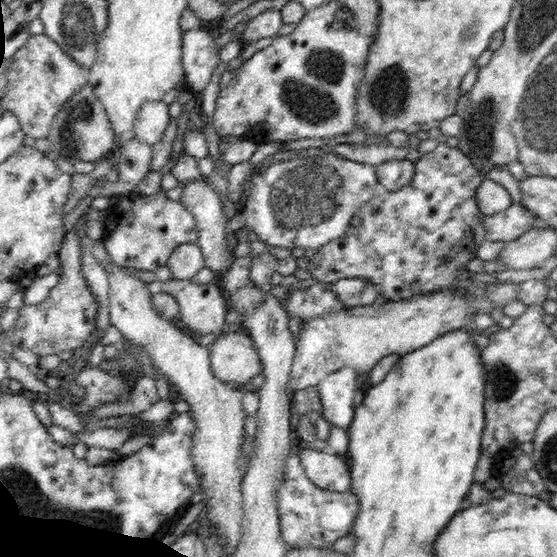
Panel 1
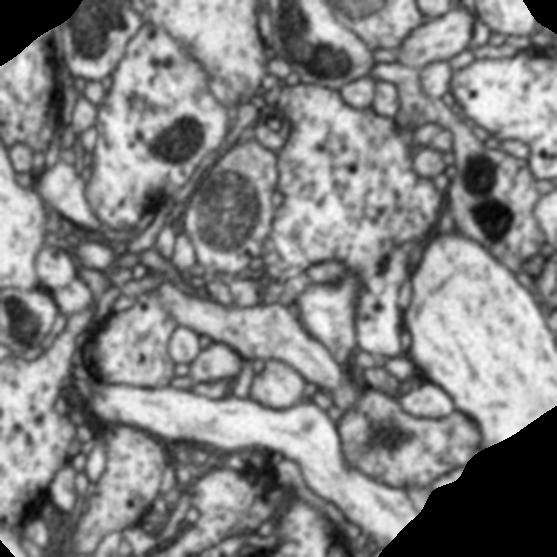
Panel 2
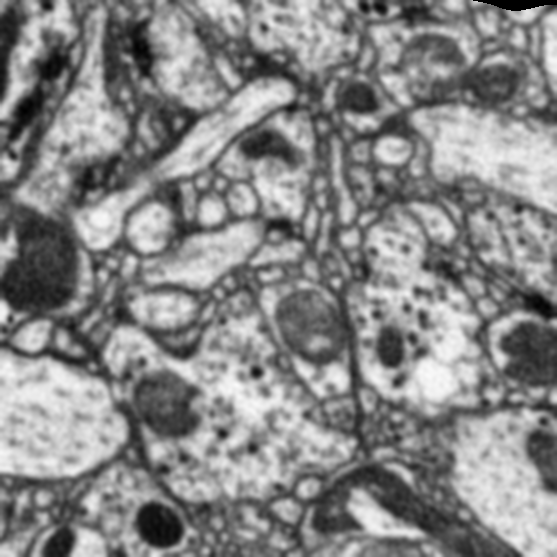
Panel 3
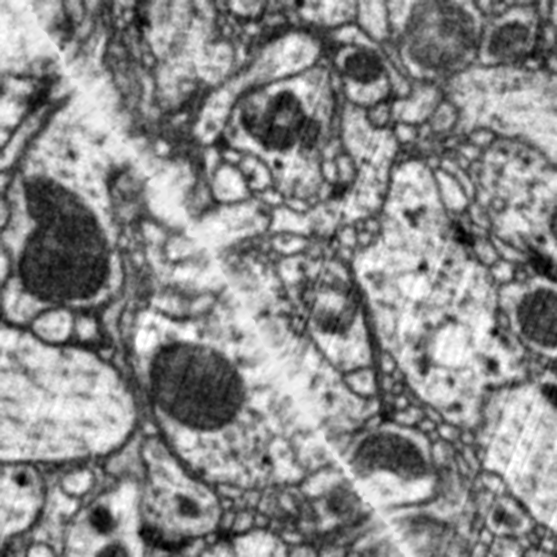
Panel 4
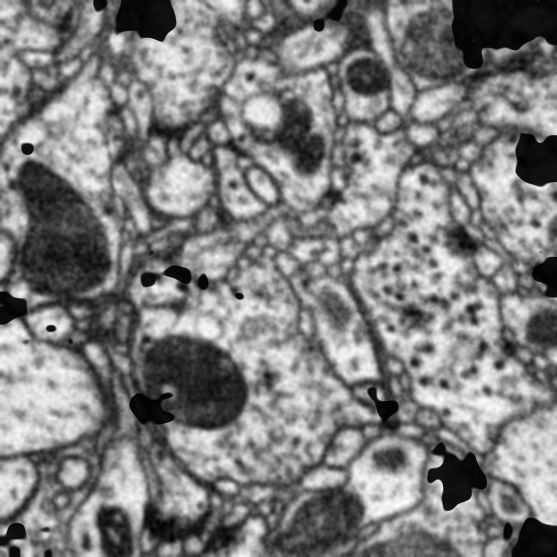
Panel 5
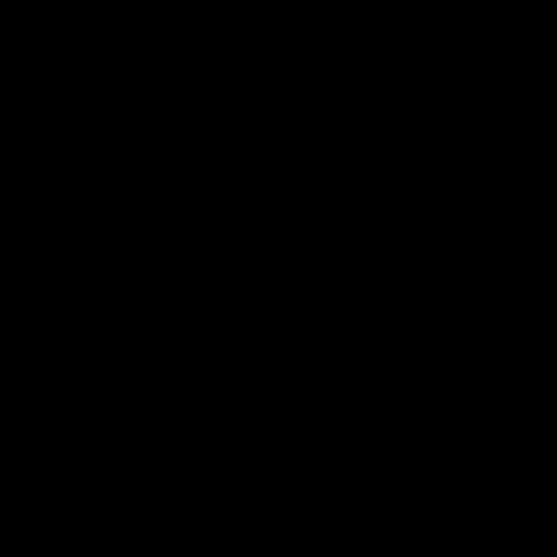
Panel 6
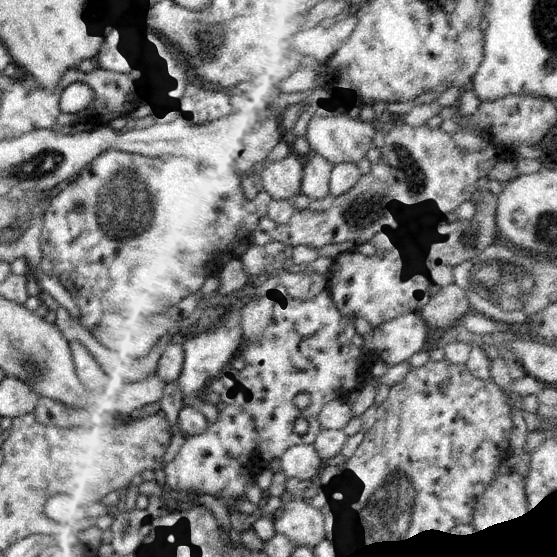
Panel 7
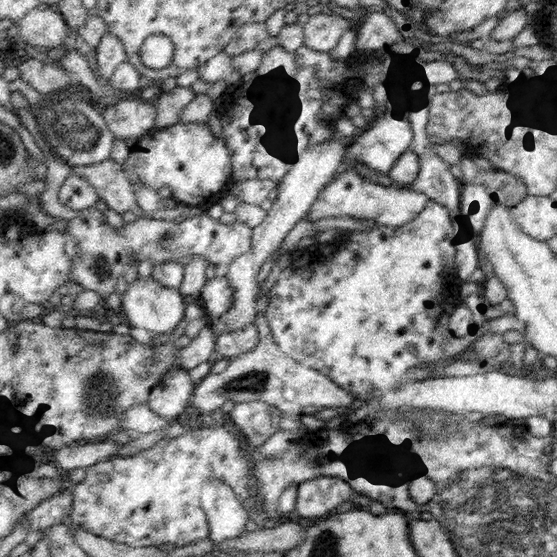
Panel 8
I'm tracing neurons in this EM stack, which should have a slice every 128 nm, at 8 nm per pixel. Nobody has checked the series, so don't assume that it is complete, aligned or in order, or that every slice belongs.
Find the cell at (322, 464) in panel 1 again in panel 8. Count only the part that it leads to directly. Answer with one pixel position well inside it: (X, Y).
(315, 499)

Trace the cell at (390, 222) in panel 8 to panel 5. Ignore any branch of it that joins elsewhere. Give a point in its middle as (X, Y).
(348, 442)

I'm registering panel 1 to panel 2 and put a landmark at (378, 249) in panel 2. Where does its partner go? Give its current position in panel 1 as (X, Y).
(398, 322)

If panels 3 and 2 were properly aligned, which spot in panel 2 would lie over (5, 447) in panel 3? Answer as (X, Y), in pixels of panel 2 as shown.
(529, 342)

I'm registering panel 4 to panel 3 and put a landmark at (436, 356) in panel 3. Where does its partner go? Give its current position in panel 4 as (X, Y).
(451, 317)

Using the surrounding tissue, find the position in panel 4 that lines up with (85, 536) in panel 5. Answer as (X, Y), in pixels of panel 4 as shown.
(89, 542)

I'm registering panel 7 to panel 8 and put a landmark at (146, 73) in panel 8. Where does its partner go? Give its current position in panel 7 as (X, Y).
(443, 360)

